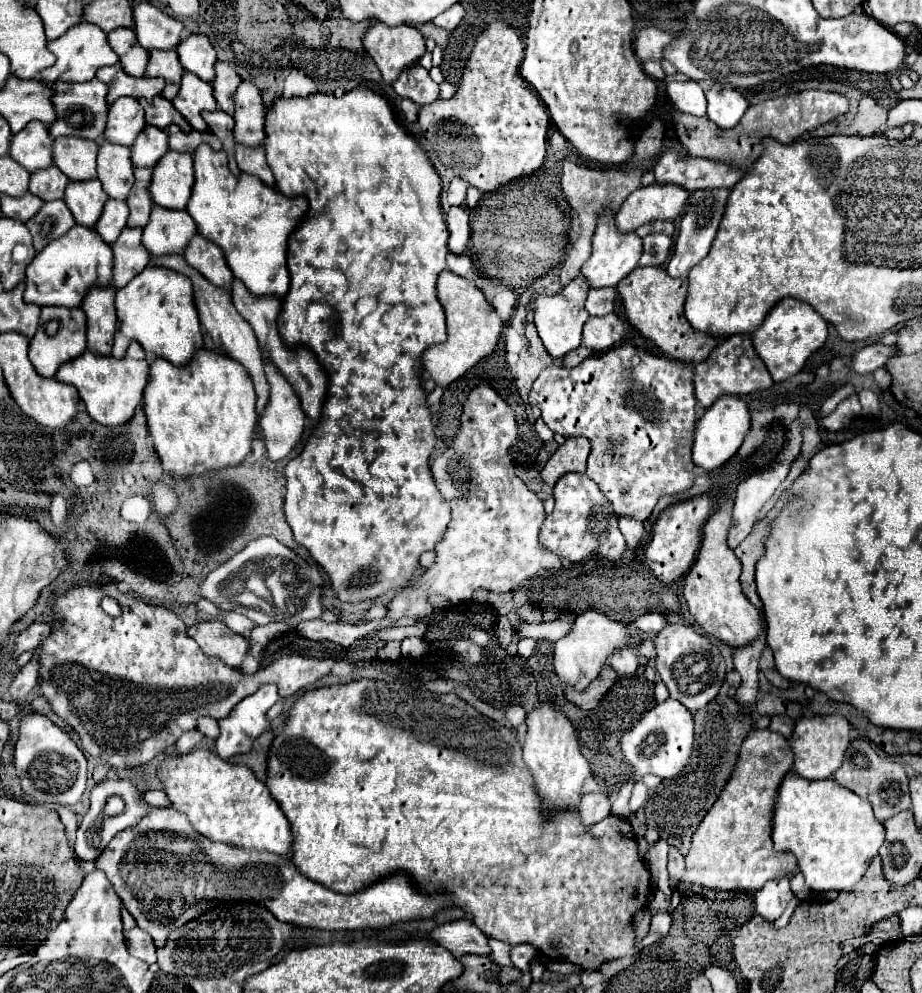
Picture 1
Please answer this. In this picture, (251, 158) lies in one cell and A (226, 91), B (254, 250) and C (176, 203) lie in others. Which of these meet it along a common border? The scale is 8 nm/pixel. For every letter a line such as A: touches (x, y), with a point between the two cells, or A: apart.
A: apart
B: touches (258, 178)
C: apart

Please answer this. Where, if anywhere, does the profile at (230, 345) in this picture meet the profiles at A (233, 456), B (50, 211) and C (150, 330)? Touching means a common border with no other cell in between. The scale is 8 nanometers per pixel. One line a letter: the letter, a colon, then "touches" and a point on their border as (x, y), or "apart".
A: touches (248, 374)
B: apart
C: touches (192, 290)

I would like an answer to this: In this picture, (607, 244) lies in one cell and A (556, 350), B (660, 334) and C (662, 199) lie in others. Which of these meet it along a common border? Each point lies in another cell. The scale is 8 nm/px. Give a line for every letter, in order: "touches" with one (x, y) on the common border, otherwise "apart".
A: touches (586, 280)
B: touches (626, 275)
C: touches (619, 229)

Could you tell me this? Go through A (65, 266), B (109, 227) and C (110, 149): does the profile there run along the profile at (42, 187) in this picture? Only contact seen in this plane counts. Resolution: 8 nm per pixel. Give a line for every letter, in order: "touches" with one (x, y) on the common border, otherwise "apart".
A: apart
B: apart
C: apart

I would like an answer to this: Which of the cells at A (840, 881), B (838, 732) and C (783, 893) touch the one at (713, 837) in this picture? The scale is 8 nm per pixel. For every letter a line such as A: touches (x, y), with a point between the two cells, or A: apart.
A: touches (771, 824)
B: touches (793, 752)
C: touches (769, 880)

